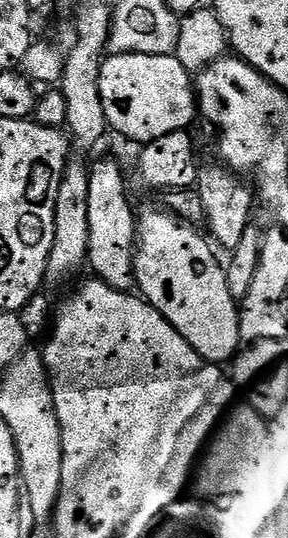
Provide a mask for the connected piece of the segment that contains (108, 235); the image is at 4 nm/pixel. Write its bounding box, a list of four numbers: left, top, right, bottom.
[88,159,138,291]

